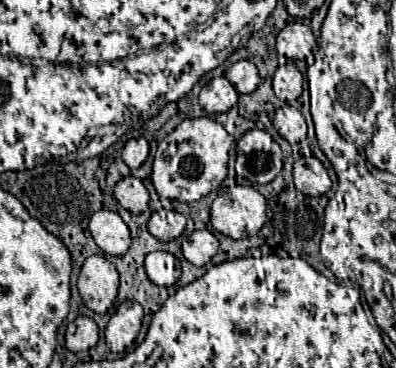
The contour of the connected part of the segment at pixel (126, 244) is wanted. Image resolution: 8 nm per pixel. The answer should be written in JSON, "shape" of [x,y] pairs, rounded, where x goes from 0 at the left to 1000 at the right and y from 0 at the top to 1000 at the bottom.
{"shape":[[[247,573],[227,595],[227,633],[242,666],[283,693],[308,698],[328,677],[328,622],[288,573]]]}

